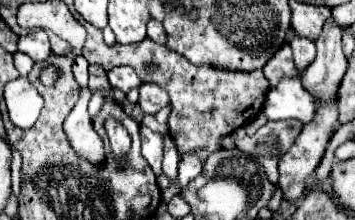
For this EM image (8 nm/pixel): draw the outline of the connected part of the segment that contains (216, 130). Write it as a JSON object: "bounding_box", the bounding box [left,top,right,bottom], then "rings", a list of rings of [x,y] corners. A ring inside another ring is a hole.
{"bounding_box":[82,22,268,162],"rings":[[[82,22],[82,26],[88,30],[88,38],[82,48],[82,56],[88,60],[88,64],[100,64],[106,72],[116,66],[132,66],[144,82],[154,82],[170,94],[172,114],[168,126],[180,156],[194,152],[204,162],[210,156],[210,152],[220,150],[220,140],[232,134],[250,118],[254,118],[266,100],[268,80],[262,74],[262,70],[246,74],[246,72],[218,70],[210,66],[194,66],[184,56],[168,50],[162,44],[152,42],[150,38],[128,46],[122,44],[108,46],[104,44],[100,30],[96,26],[88,22]],[[148,64],[154,64],[156,70],[146,72]]]}

